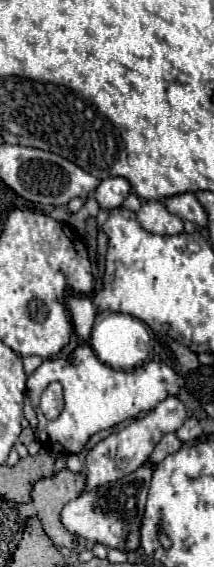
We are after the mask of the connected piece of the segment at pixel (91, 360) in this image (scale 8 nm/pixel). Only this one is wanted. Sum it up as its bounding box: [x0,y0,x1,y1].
[27,344,183,454]

